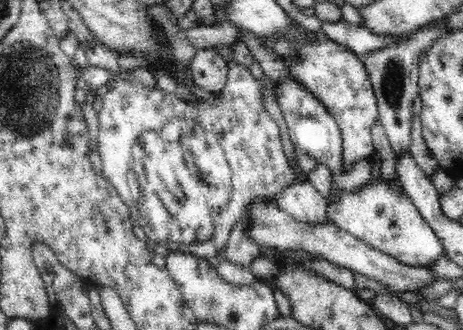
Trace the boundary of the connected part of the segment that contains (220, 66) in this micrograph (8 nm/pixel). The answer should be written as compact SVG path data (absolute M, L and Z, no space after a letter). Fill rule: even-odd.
M216 47L201 48L188 65L188 72L192 84L218 94L228 80L228 61Z

